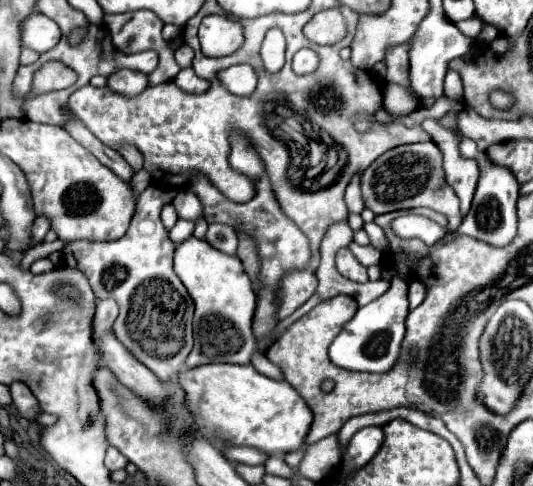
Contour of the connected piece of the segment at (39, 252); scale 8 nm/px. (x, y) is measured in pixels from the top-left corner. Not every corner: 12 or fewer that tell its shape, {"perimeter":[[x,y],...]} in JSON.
{"perimeter":[[64,240],[33,246],[24,252],[22,268],[66,246]]}

